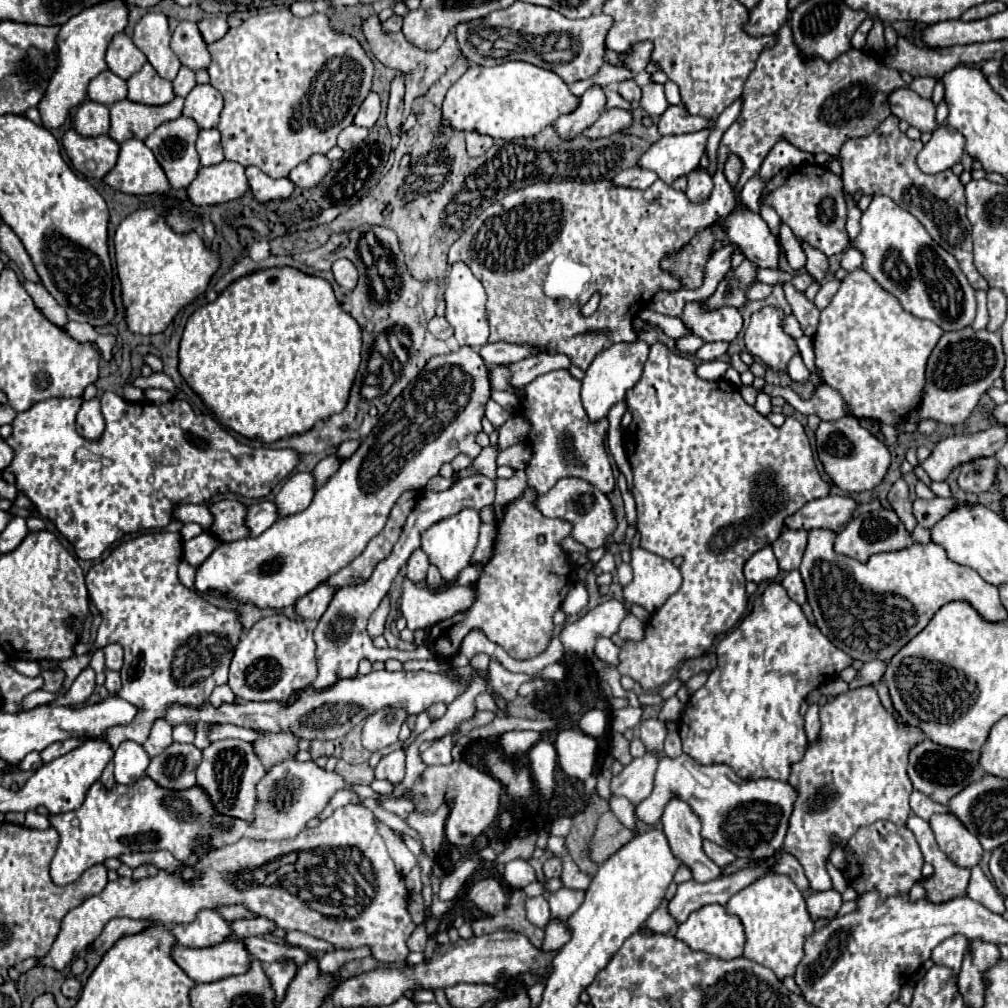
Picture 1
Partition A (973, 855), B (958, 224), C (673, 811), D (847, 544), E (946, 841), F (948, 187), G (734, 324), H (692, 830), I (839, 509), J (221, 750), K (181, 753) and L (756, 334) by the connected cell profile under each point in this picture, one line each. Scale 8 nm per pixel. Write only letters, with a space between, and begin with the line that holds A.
A E
B F
C H
D
G
I
J
K
L

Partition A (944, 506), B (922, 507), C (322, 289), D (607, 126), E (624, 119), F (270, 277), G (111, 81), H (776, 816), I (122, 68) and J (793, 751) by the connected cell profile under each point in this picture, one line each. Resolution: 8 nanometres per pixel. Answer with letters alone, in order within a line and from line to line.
A B
C F
D E
G
H
I
J

